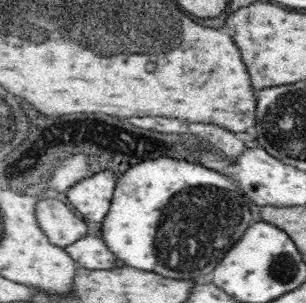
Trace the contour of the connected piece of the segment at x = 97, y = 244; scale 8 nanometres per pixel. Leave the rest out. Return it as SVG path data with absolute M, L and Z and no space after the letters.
M86 234L78 237L74 243L62 247L77 266L88 269L110 269L117 266L114 254L106 248L102 238Z

